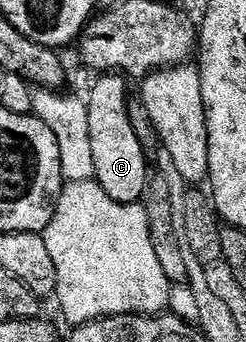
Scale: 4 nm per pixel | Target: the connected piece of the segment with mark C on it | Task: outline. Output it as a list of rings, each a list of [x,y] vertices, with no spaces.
[[[103,73],[98,76],[99,79],[95,83],[95,88],[91,91],[91,99],[88,98],[86,100],[87,112],[89,113],[89,141],[93,145],[93,149],[91,150],[89,156],[89,162],[95,166],[95,175],[93,174],[94,182],[99,183],[101,185],[101,189],[105,189],[105,193],[109,193],[109,197],[113,197],[113,201],[117,201],[118,203],[138,203],[140,200],[144,198],[147,194],[147,185],[149,182],[149,174],[147,175],[147,161],[149,165],[149,155],[147,159],[147,155],[143,152],[143,143],[139,140],[139,135],[135,132],[135,127],[131,124],[131,119],[127,116],[127,83],[128,80],[124,78],[122,74],[119,73]]]

